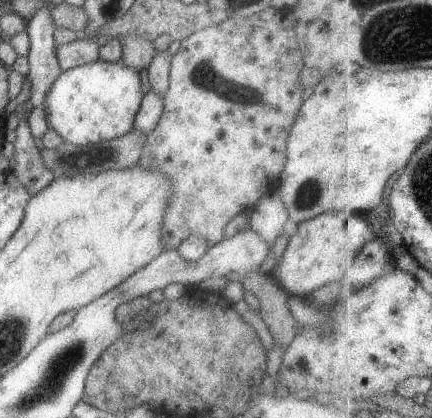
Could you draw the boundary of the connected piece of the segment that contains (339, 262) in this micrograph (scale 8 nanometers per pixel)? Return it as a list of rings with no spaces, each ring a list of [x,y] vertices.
[[[333,211],[322,212],[298,223],[294,234],[288,237],[273,277],[288,294],[308,299],[316,288],[338,281],[345,265],[354,266],[363,246],[375,238],[375,226],[369,220],[371,215]]]

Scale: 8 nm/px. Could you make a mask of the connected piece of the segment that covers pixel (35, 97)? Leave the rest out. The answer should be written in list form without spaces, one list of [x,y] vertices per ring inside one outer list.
[[[43,4],[41,8],[37,8],[33,12],[33,16],[28,18],[25,23],[25,32],[29,38],[30,47],[28,50],[28,72],[25,76],[29,80],[29,102],[32,104],[32,109],[27,113],[27,124],[29,125],[29,132],[33,138],[41,138],[44,132],[47,132],[47,118],[45,118],[45,110],[43,110],[43,100],[47,96],[47,90],[51,88],[51,84],[57,80],[60,68],[55,56],[54,40],[53,40],[53,20],[49,16],[50,5]]]

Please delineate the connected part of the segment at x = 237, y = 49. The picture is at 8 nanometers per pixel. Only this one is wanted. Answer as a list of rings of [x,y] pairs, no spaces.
[[[269,6],[261,12],[252,14],[248,17],[238,15],[231,16],[219,24],[214,24],[209,28],[198,30],[179,41],[179,48],[175,54],[172,54],[169,72],[168,87],[163,95],[163,112],[155,128],[150,130],[145,137],[145,146],[141,150],[141,156],[137,161],[137,166],[141,168],[149,168],[149,170],[159,170],[163,176],[169,178],[171,182],[171,190],[169,190],[169,198],[167,198],[167,208],[163,212],[163,220],[161,220],[161,242],[165,246],[165,251],[177,248],[177,245],[187,238],[187,236],[199,236],[205,240],[207,249],[215,242],[221,240],[225,224],[233,218],[233,216],[245,213],[248,214],[251,208],[256,204],[257,199],[273,192],[278,182],[278,176],[285,166],[285,149],[287,144],[287,136],[289,130],[297,118],[297,112],[301,106],[301,94],[303,94],[304,85],[299,83],[299,75],[303,72],[302,52],[299,50],[294,28],[291,21],[285,15],[286,11],[282,7],[273,8]]]

